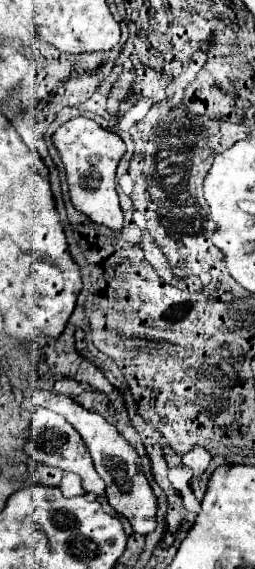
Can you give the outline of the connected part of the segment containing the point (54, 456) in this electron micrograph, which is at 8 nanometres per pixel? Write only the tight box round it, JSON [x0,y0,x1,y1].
[26,406,104,496]

